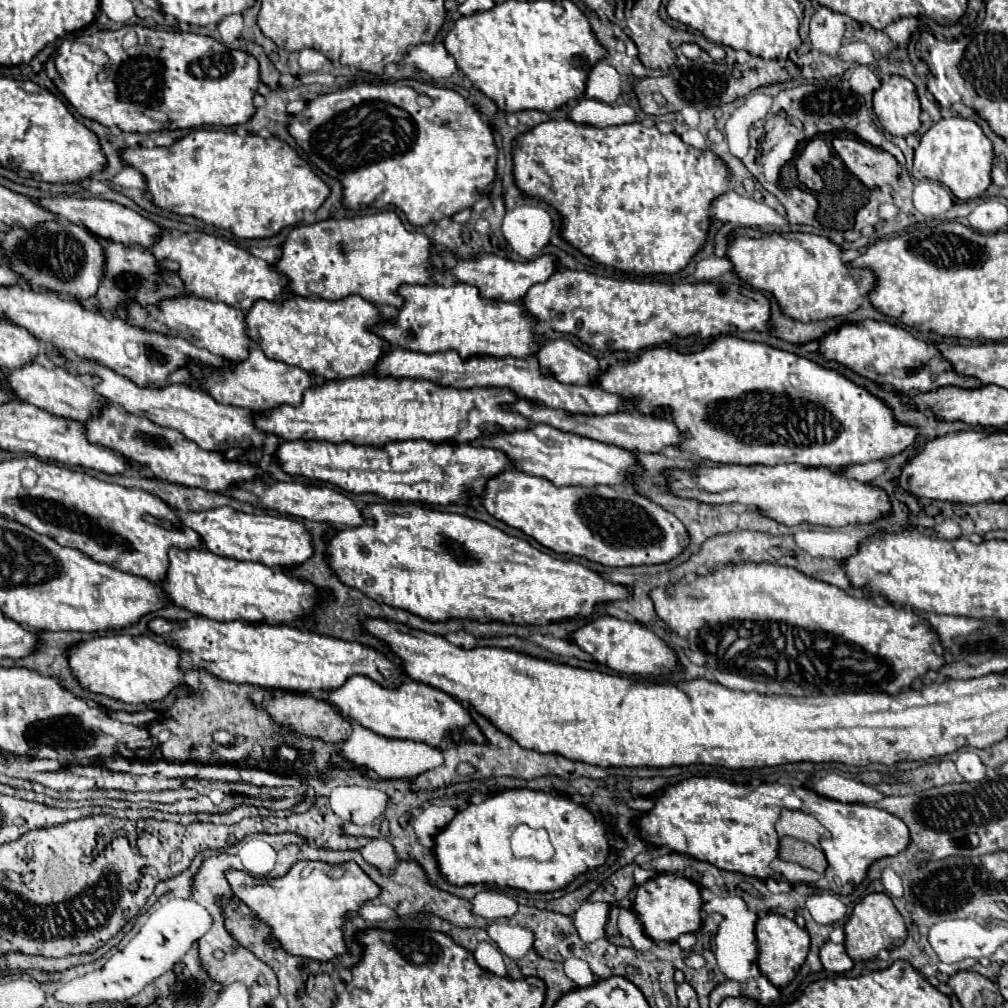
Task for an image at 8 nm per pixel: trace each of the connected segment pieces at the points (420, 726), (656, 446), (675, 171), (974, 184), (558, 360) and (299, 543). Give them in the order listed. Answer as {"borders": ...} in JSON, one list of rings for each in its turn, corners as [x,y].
{"borders":[[[[352,675],[346,679],[346,683],[338,689],[328,689],[328,703],[334,705],[344,717],[354,719],[362,727],[390,739],[412,739],[422,741],[426,745],[438,747],[444,737],[448,737],[448,731],[454,733],[464,729],[464,737],[476,743],[484,743],[484,735],[480,735],[480,729],[472,723],[468,711],[450,695],[446,695],[440,689],[416,683],[412,679],[402,679],[396,687],[384,687],[378,681],[366,677],[366,675]]],[[[518,399],[510,405],[506,405],[510,411],[520,413],[522,417],[526,417],[532,423],[548,423],[560,431],[568,431],[568,433],[576,433],[588,439],[596,439],[602,443],[610,443],[610,445],[618,445],[622,449],[638,449],[638,451],[646,451],[646,453],[658,453],[662,447],[670,447],[670,445],[678,445],[682,435],[676,429],[676,425],[672,421],[666,419],[658,419],[658,417],[646,417],[640,413],[608,413],[608,415],[582,415],[582,413],[568,413],[562,409],[550,409],[538,403],[530,403],[526,399]]],[[[570,119],[564,121],[544,121],[536,127],[532,127],[528,133],[522,133],[514,139],[514,147],[512,147],[512,161],[514,161],[514,181],[516,187],[522,191],[522,195],[526,197],[534,197],[540,199],[544,203],[548,203],[550,207],[554,207],[560,217],[562,217],[562,239],[568,241],[572,247],[576,247],[580,253],[584,253],[586,257],[590,257],[596,263],[602,265],[610,265],[622,271],[634,271],[638,275],[654,275],[654,273],[678,273],[682,271],[692,255],[704,245],[706,239],[706,231],[710,225],[710,215],[708,215],[708,207],[710,203],[722,195],[726,191],[726,175],[728,169],[726,165],[712,153],[712,151],[700,151],[694,149],[690,145],[686,145],[676,133],[660,133],[654,125],[646,127],[642,123],[630,123],[630,125],[616,125],[616,127],[590,127],[590,125],[580,125],[580,123],[572,123]]],[[[964,117],[940,119],[922,135],[920,147],[914,151],[912,175],[916,179],[930,179],[944,183],[958,199],[968,201],[980,197],[990,187],[992,159],[994,159],[992,143],[976,121]]],[[[568,339],[542,341],[534,355],[540,367],[560,383],[588,385],[600,373],[598,361],[590,353],[574,347]]],[[[218,507],[210,511],[186,513],[178,529],[184,531],[188,527],[200,535],[202,545],[208,551],[220,557],[236,559],[236,561],[254,561],[254,563],[264,563],[268,567],[284,569],[288,565],[300,565],[312,555],[310,535],[304,529],[304,523],[284,515],[278,515],[278,517],[268,513],[248,515],[248,513],[234,511],[232,507]]]]}

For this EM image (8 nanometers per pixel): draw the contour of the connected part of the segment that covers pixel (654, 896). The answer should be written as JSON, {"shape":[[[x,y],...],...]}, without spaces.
{"shape":[[[658,873],[656,877],[648,879],[646,883],[636,887],[636,897],[632,901],[632,911],[636,919],[640,921],[644,933],[652,941],[676,941],[678,935],[682,933],[692,933],[700,929],[702,917],[702,897],[700,897],[700,887],[686,879],[684,875],[674,875],[674,873]]]}

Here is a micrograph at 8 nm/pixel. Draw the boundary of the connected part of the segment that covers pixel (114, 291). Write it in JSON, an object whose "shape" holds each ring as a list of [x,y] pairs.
{"shape":[[[102,241],[102,243],[108,255],[108,267],[104,271],[104,279],[100,283],[100,291],[96,299],[84,301],[84,307],[100,307],[102,311],[112,311],[112,307],[118,307],[128,299],[136,299],[142,305],[156,305],[164,297],[186,295],[182,281],[176,277],[176,263],[168,263],[168,261],[158,263],[150,253],[142,251],[140,247],[126,249],[120,243],[112,243],[112,241]]]}

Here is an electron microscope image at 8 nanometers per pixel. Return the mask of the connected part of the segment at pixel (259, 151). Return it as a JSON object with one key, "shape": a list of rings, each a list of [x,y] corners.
{"shape":[[[198,129],[190,131],[186,137],[168,147],[126,147],[122,149],[120,157],[126,165],[144,175],[146,191],[152,195],[152,203],[156,207],[178,215],[192,215],[214,227],[230,229],[240,239],[272,237],[280,229],[300,223],[304,211],[316,211],[330,193],[328,185],[308,167],[308,163],[276,137],[240,137],[236,133],[216,129]]]}

